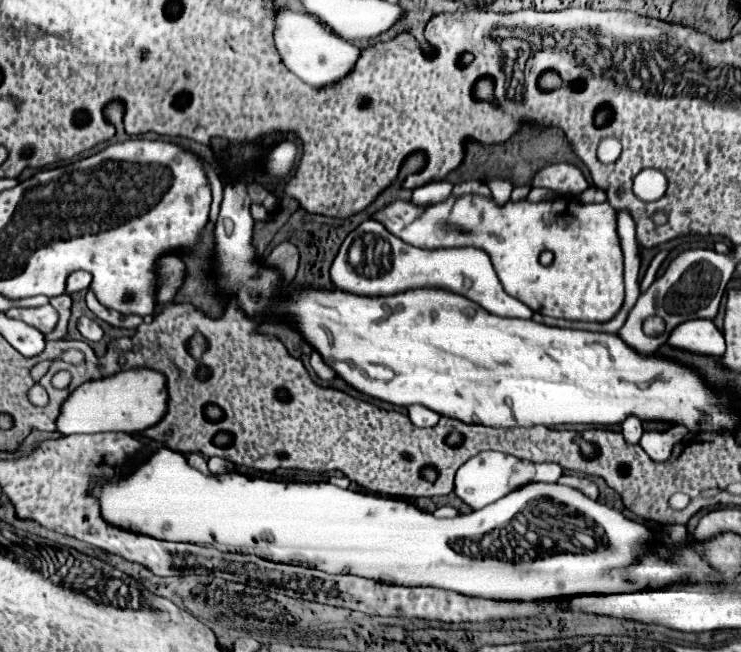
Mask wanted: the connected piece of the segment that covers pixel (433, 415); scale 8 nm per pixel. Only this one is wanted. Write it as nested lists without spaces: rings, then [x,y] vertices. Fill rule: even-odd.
[[[421,406],[409,408],[409,418],[411,418],[411,422],[413,422],[415,426],[419,426],[419,428],[431,428],[431,426],[435,426],[435,424],[439,422],[437,412],[433,412],[433,410],[429,410],[429,408],[421,408]]]

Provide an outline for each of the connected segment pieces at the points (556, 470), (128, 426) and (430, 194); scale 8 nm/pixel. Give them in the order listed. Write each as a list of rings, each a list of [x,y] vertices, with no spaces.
[[[481,452],[479,456],[473,456],[457,470],[455,494],[465,504],[469,504],[471,510],[479,510],[529,482],[557,482],[561,478],[561,474],[563,474],[563,468],[553,462],[533,464],[533,462],[517,460],[517,458],[513,458],[509,454],[501,454],[501,452]]]
[[[151,368],[123,370],[107,378],[87,380],[75,388],[61,404],[57,432],[61,434],[97,434],[97,432],[143,432],[165,418],[169,406],[167,378]]]
[[[437,180],[437,182],[429,182],[425,186],[419,186],[413,190],[413,198],[411,202],[415,204],[431,204],[431,202],[441,202],[445,200],[453,190],[453,184],[447,180]]]

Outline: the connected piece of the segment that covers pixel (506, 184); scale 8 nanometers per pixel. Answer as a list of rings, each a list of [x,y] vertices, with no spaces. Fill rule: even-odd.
[[[488,177],[485,182],[491,188],[491,194],[497,200],[497,204],[505,204],[509,200],[513,190],[513,182],[511,180]]]

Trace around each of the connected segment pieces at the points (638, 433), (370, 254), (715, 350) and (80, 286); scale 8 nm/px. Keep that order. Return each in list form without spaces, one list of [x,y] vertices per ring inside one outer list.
[[[629,418],[629,420],[625,420],[625,424],[621,424],[621,432],[623,432],[623,436],[625,436],[625,440],[629,442],[629,444],[639,444],[639,440],[641,440],[641,436],[643,436],[643,426],[641,426],[641,420],[637,420],[637,418]]]
[[[365,220],[359,224],[345,242],[341,244],[333,266],[331,266],[331,280],[335,288],[361,294],[361,296],[389,296],[399,294],[401,290],[411,288],[447,288],[457,294],[467,296],[469,300],[477,302],[489,314],[507,316],[507,318],[531,318],[533,310],[519,302],[517,298],[509,296],[483,250],[477,248],[449,248],[449,250],[421,250],[415,248],[397,236],[389,234],[385,226],[375,220]]]
[[[687,320],[679,324],[671,332],[669,344],[697,354],[721,356],[725,352],[725,338],[711,320]]]
[[[75,272],[75,276],[69,276],[67,280],[67,294],[75,294],[79,290],[87,290],[91,286],[91,274],[81,274],[81,272]]]

